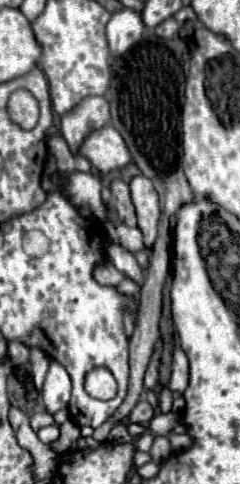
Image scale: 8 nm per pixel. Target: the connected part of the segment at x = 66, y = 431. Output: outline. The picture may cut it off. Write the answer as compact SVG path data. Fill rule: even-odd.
M65 421L59 429L61 429L59 439L53 441L49 447L51 447L53 451L57 451L57 453L63 453L63 451L71 449L71 443L77 441L77 439L81 437L81 433L79 433L79 427L77 427L73 421Z

